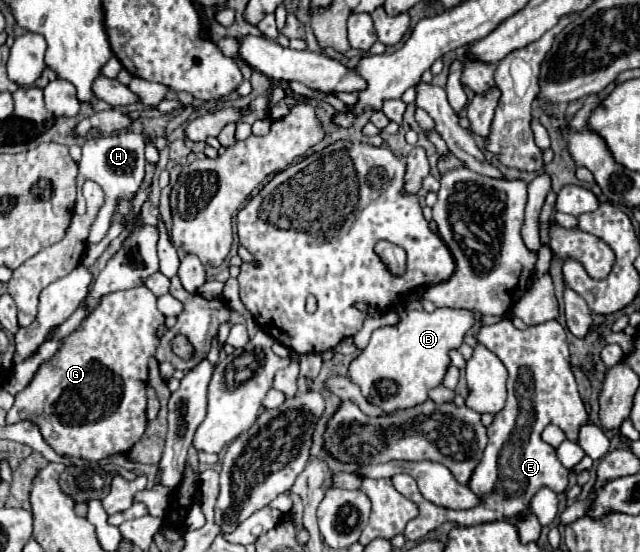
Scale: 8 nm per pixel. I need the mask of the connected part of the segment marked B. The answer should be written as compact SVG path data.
M438 308L436 312L412 310L394 328L374 330L368 346L350 362L348 378L360 386L364 398L382 408L394 412L422 404L428 398L428 390L438 386L450 364L448 350L458 348L466 330L474 324L474 316L468 310Z

